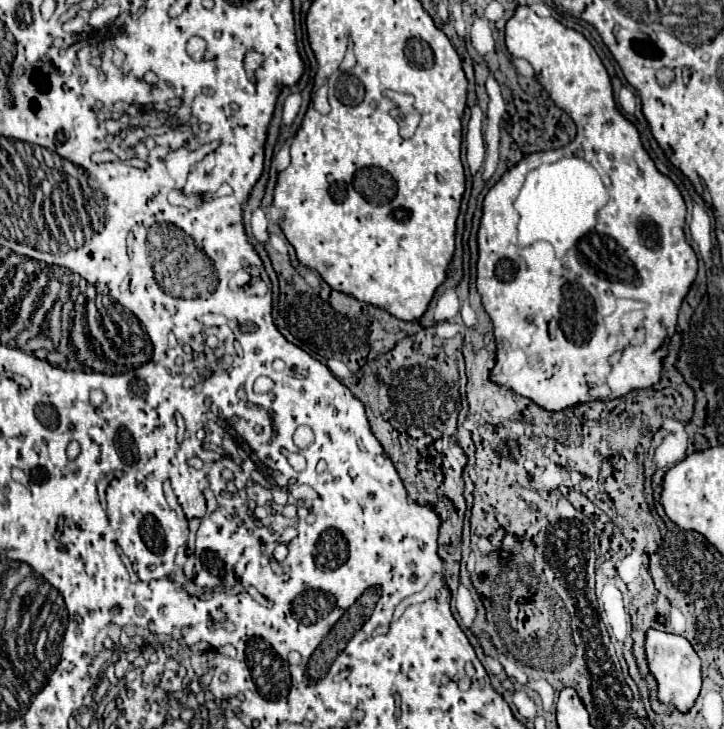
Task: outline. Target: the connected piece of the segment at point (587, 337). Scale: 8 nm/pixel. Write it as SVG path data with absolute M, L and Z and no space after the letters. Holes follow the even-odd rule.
M518 5L514 15L506 21L504 41L512 55L526 59L534 67L540 85L560 109L570 113L578 133L574 141L562 149L524 157L518 165L508 169L484 197L476 235L476 289L494 323L496 361L488 373L490 381L500 387L510 387L514 393L532 399L548 411L594 401L596 397L592 391L604 385L610 391L608 399L622 397L632 389L650 387L660 381L662 357L668 351L668 347L662 349L662 343L676 329L680 303L696 279L698 269L696 253L684 235L684 199L678 187L654 167L640 143L636 127L616 109L606 67L582 33L564 27L554 17L538 17L528 5ZM594 225L598 237L588 239L586 247L566 253L582 235L592 231ZM640 327L646 331L644 339L636 335Z

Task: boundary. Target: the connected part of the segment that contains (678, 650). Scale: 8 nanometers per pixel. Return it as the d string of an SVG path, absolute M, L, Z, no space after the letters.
M648 629L644 649L646 649L648 669L658 683L658 701L672 703L680 713L688 713L692 705L696 703L700 687L702 687L700 659L696 651L692 649L692 645L680 635L672 635L660 629Z

